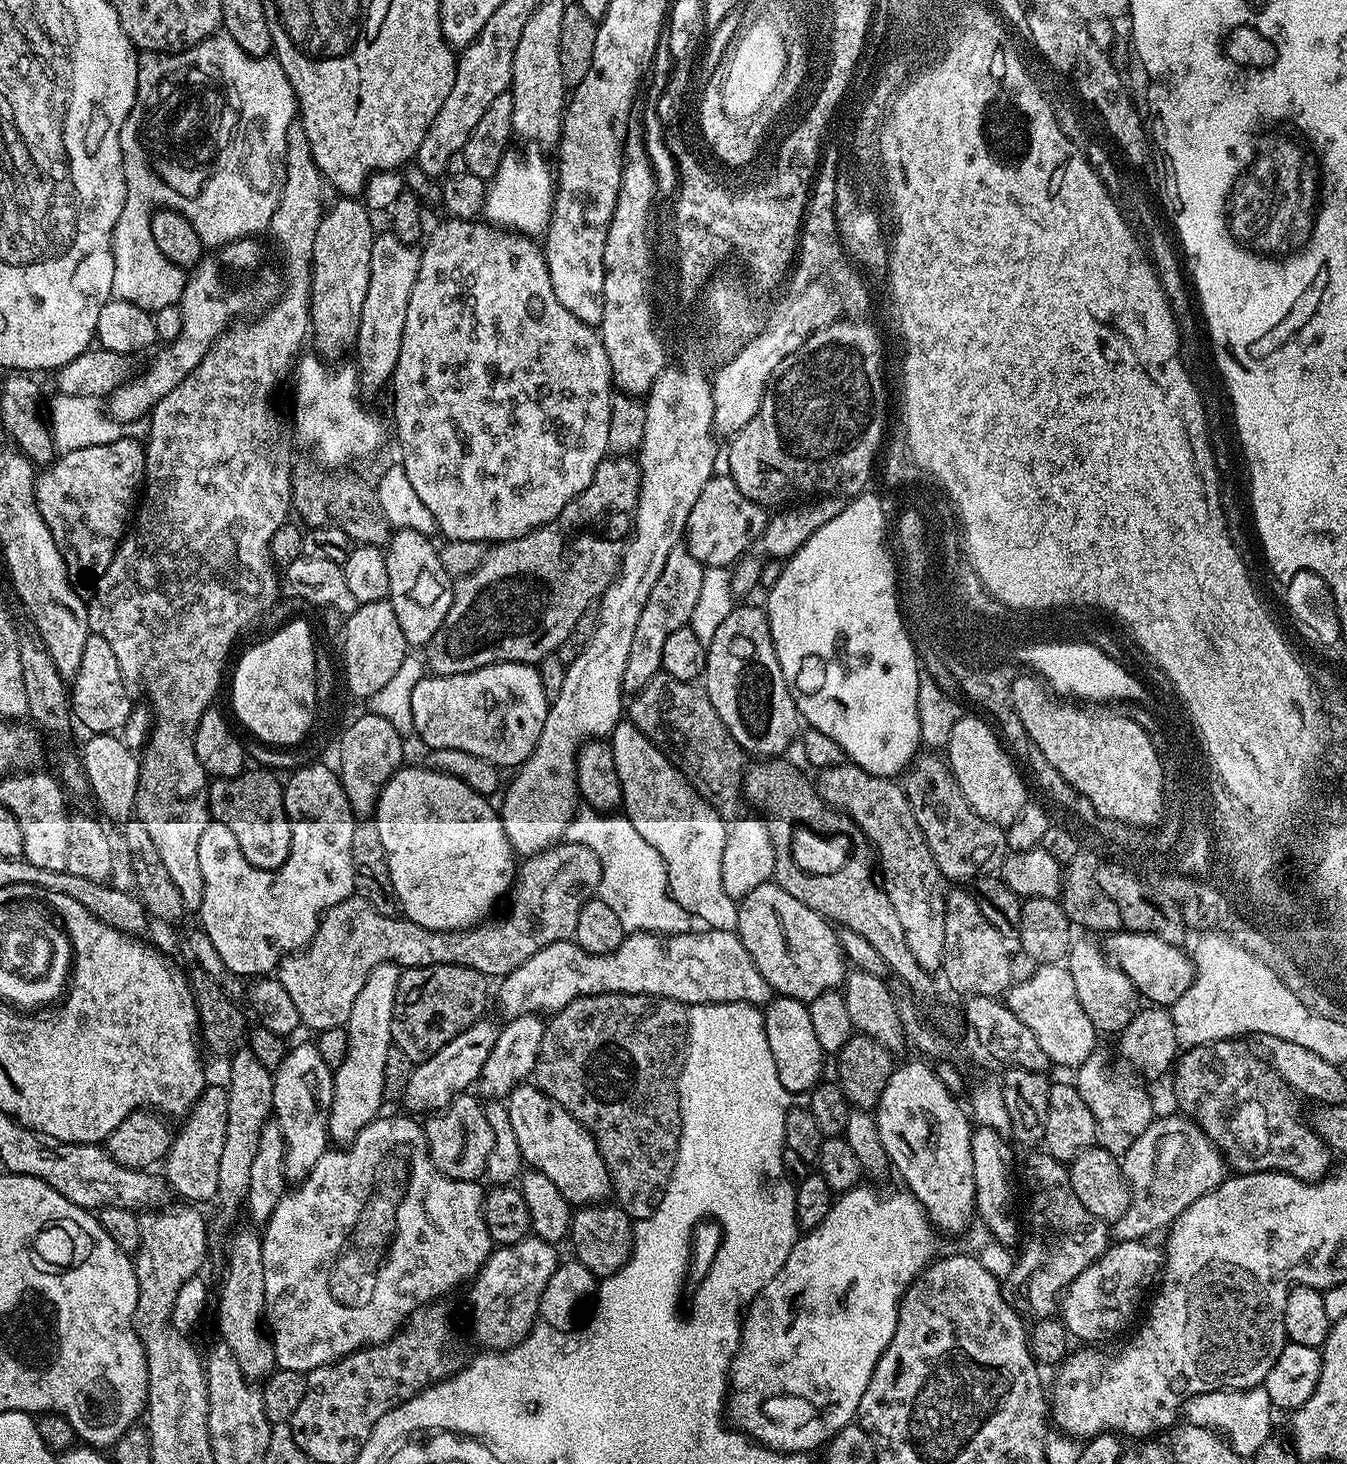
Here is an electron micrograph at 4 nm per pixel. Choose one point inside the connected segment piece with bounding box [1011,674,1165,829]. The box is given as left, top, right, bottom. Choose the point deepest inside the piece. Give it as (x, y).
(1113, 763)

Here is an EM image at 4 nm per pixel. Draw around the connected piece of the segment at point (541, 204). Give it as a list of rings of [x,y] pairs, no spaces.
[[[516,150],[509,151],[507,156],[502,158],[502,166],[498,166],[498,174],[488,184],[488,197],[484,203],[484,216],[493,225],[505,230],[515,230],[525,236],[533,238],[547,233],[548,223],[552,221],[552,202],[556,194],[554,183],[554,172],[548,169],[548,164],[544,161],[544,156],[536,152],[533,156],[519,156]]]

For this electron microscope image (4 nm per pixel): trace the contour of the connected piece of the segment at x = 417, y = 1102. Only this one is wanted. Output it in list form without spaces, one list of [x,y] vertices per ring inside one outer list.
[[[481,1018],[473,1022],[458,1038],[454,1038],[438,1054],[419,1061],[410,1074],[410,1083],[406,1085],[406,1094],[402,1101],[403,1107],[412,1114],[424,1112],[431,1114],[447,1108],[453,1096],[469,1091],[468,1088],[477,1083],[482,1074],[482,1066],[486,1066],[486,1058],[490,1058],[490,1050],[494,1050],[494,1042],[498,1038],[500,1028],[489,1018]]]

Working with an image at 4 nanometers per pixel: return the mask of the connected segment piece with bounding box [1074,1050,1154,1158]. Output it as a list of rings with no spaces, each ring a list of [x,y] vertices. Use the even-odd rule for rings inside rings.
[[[1097,1050],[1074,1072],[1078,1094],[1082,1094],[1082,1102],[1090,1106],[1090,1114],[1094,1114],[1096,1119],[1099,1147],[1117,1158],[1123,1157],[1124,1152],[1134,1146],[1134,1138],[1138,1138],[1138,1134],[1142,1134],[1142,1130],[1146,1130],[1146,1126],[1150,1126],[1154,1119],[1149,1085],[1135,1071],[1127,1071],[1119,1072],[1112,1068],[1111,1058],[1103,1050]]]

